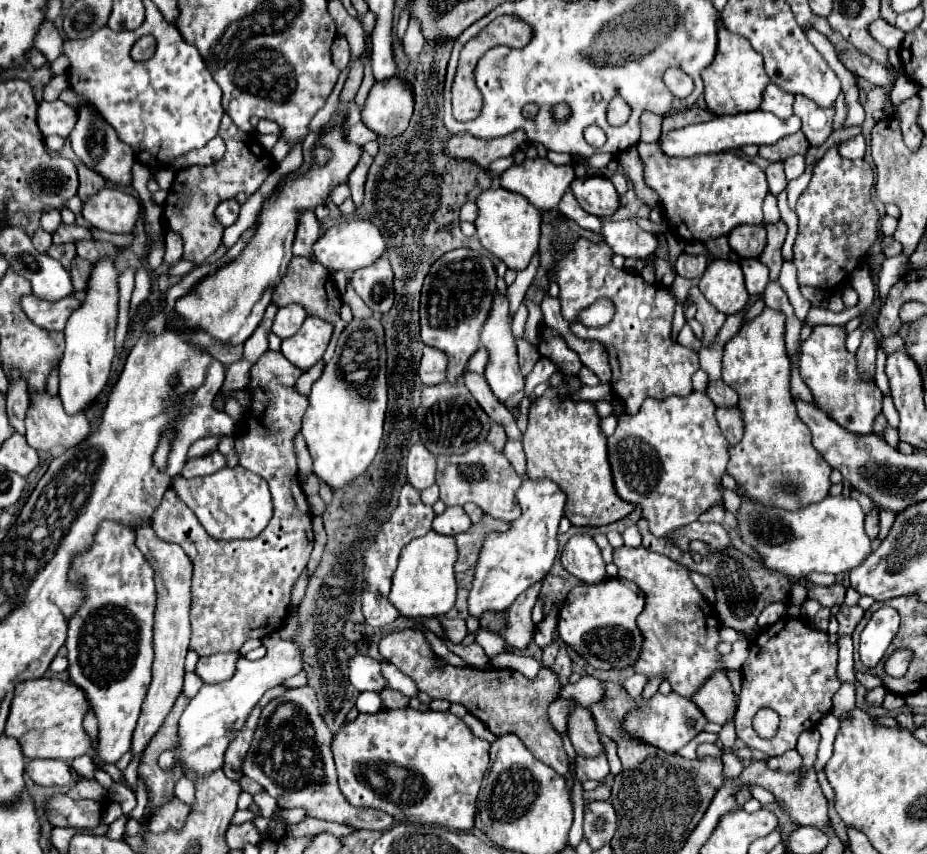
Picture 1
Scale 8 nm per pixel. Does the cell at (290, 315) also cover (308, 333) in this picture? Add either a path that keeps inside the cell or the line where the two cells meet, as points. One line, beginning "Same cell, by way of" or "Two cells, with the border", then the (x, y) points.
Two cells, with the border (282, 341), (294, 336), (303, 325), (305, 318), (308, 317)

